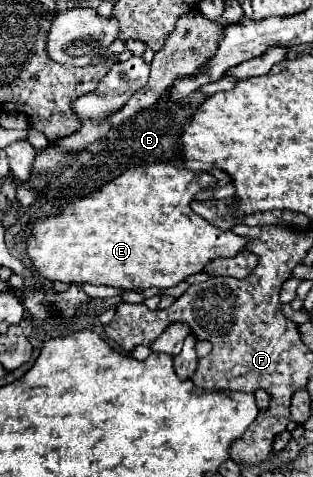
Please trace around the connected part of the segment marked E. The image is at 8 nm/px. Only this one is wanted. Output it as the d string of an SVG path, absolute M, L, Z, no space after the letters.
M164 163L126 169L122 175L118 175L118 179L112 179L88 197L72 201L60 215L36 221L30 235L28 255L36 271L48 281L88 281L94 285L122 289L174 287L186 281L190 275L200 273L208 265L208 261L220 257L236 257L252 241L232 231L224 231L192 211L190 203L194 201L194 197L202 191L212 189L216 189L216 177L206 171L198 173L190 169L176 169Z

